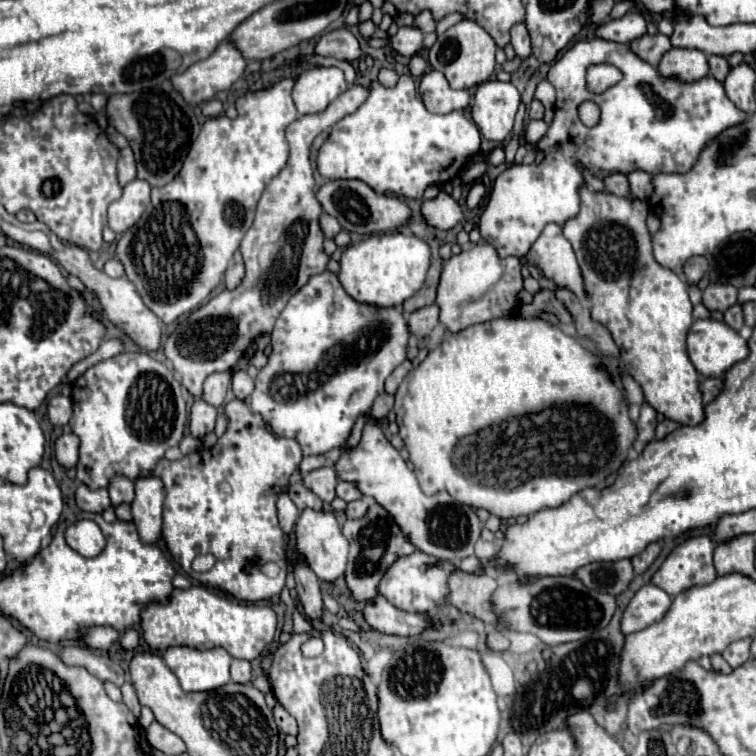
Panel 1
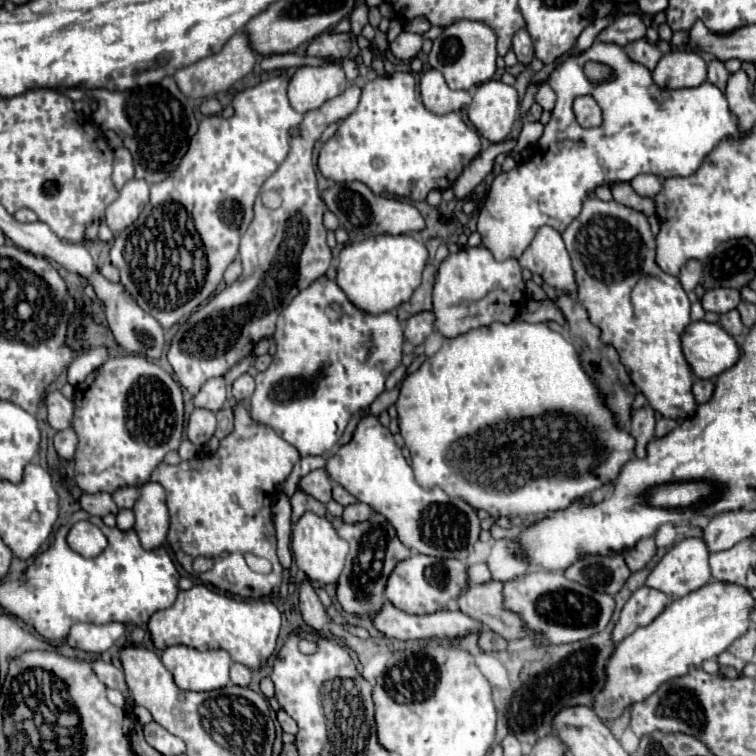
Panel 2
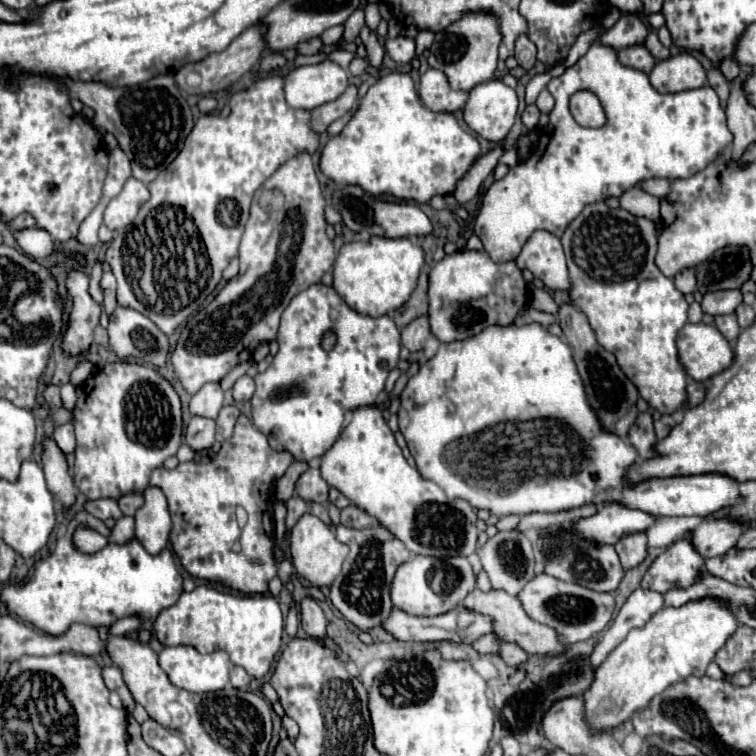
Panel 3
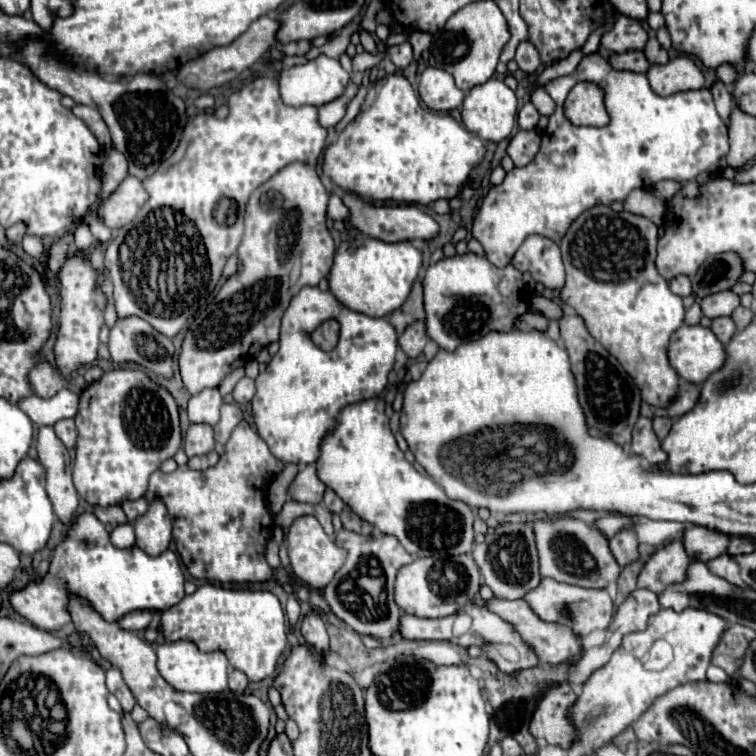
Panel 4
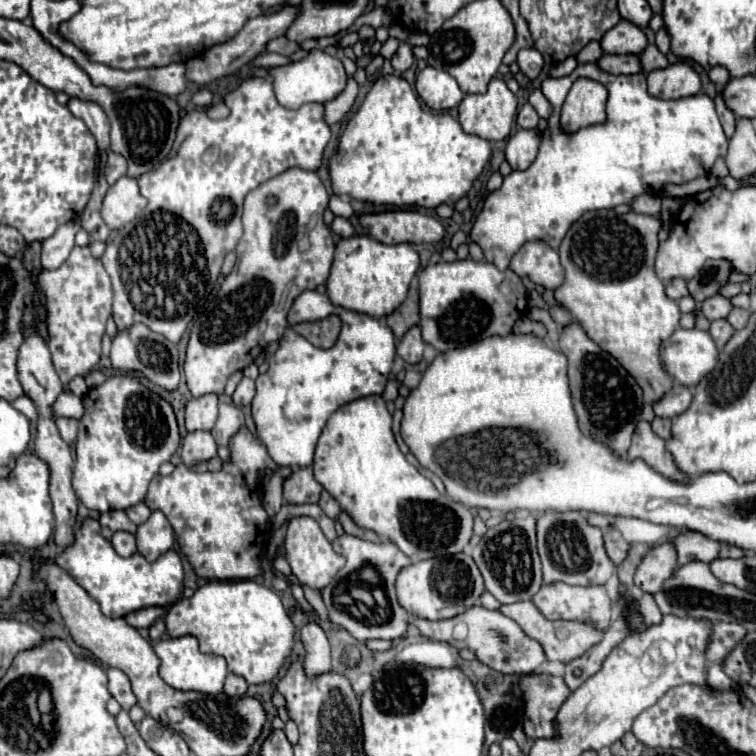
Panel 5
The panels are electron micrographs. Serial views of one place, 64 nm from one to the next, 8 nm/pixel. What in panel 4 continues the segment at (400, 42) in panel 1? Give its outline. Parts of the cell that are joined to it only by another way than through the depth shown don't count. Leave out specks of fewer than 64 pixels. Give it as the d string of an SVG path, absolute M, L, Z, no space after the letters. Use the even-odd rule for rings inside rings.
M402 42L402 44L396 44L396 46L384 44L384 52L390 56L390 60L398 68L406 68L412 62L412 46L410 46L410 42Z

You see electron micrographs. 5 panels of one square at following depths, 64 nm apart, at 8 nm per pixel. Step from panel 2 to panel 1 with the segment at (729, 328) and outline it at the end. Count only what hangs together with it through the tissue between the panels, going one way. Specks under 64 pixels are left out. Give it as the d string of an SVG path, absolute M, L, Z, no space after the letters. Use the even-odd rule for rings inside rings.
M734 304L724 312L724 322L732 326L734 330L740 330L744 326L744 314L742 314L742 304Z

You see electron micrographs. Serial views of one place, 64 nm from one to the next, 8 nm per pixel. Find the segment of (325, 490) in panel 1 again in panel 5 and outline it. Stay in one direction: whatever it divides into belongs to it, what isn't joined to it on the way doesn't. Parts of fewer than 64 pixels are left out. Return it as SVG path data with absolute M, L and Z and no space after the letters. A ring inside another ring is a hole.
M296 468L284 482L284 500L290 504L316 504L320 500L322 484L316 482L312 468Z

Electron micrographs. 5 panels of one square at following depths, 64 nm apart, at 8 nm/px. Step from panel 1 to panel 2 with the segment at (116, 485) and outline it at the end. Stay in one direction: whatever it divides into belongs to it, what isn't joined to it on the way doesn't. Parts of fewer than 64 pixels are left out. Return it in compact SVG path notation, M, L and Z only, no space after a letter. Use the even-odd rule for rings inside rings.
M122 486L112 494L112 500L118 508L132 508L138 500L138 488L136 486Z

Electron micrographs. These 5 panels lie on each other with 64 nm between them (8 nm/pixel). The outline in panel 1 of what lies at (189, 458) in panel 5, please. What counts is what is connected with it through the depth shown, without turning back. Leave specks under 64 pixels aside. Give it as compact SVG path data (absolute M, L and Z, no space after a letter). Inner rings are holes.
M196 398L190 410L190 434L194 438L204 438L214 430L216 424L216 408L202 398Z

